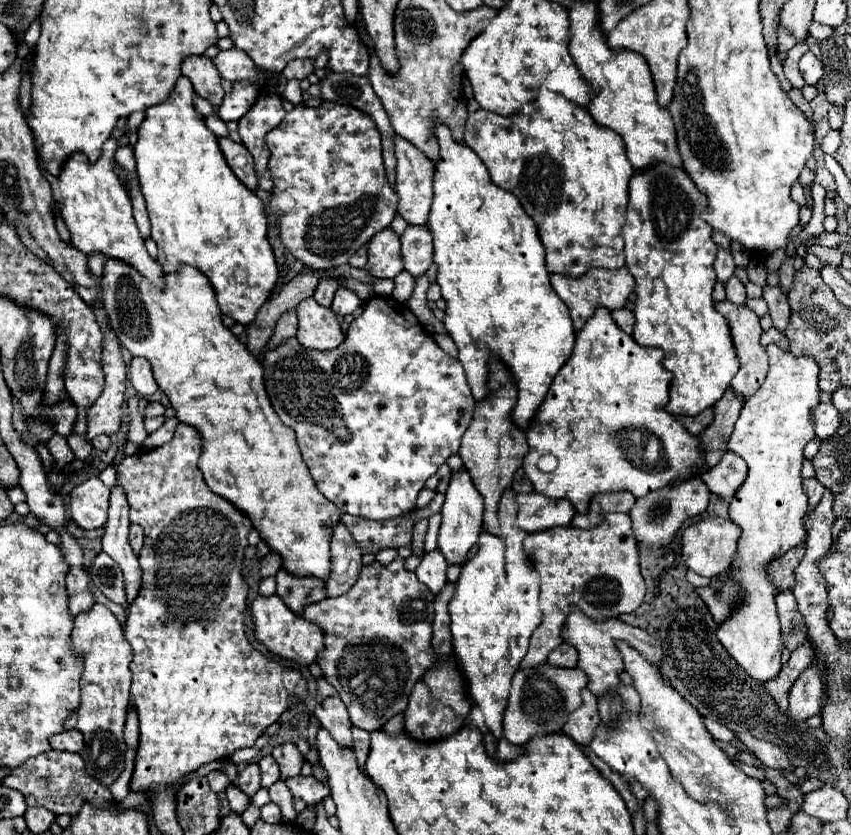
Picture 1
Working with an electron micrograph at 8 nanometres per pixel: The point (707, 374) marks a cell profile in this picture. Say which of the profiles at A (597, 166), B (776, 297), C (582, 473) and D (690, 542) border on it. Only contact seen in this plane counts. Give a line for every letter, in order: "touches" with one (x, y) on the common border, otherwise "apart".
A: touches (625, 219)
B: apart
C: touches (663, 366)
D: apart

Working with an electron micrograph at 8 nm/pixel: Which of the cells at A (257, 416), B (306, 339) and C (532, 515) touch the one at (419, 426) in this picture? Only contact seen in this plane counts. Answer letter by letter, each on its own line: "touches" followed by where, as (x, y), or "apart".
A: touches (296, 441)
B: touches (316, 348)
C: apart

